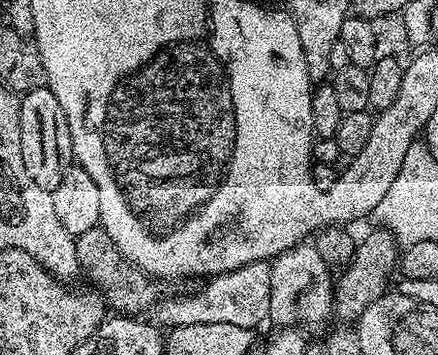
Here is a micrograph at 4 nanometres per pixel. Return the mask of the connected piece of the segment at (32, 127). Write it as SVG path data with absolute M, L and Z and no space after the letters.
M46 85L23 92L19 101L22 161L26 165L26 173L30 173L34 185L42 185L42 189L51 192L74 163L70 125L66 121L66 113L62 113L58 97L54 97L54 93Z

